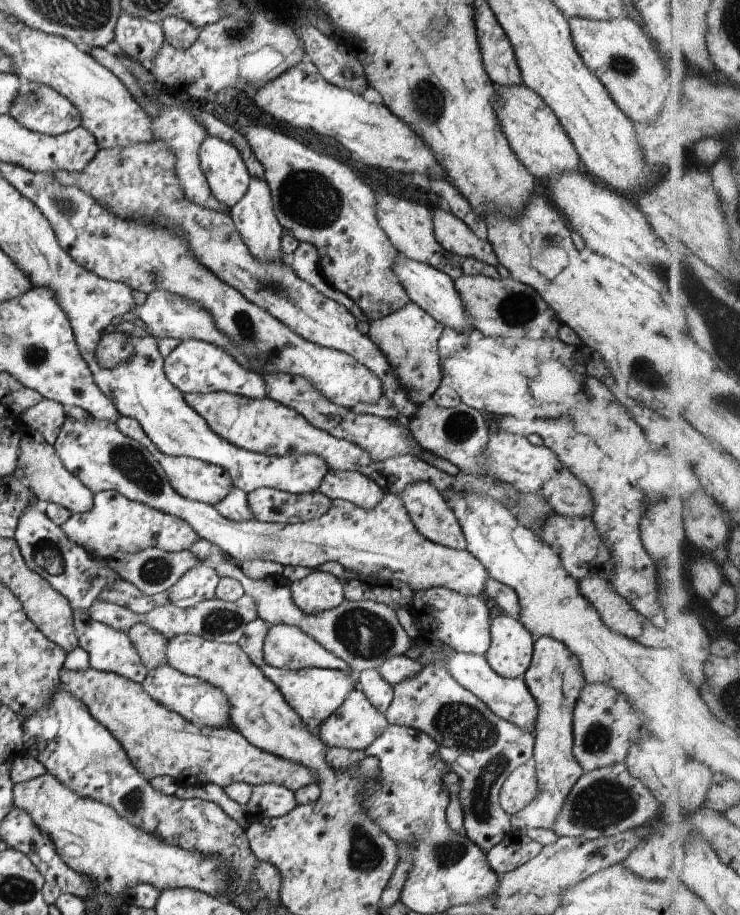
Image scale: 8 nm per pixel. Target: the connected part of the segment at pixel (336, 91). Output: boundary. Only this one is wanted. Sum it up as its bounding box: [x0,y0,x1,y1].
[250,59,447,180]

